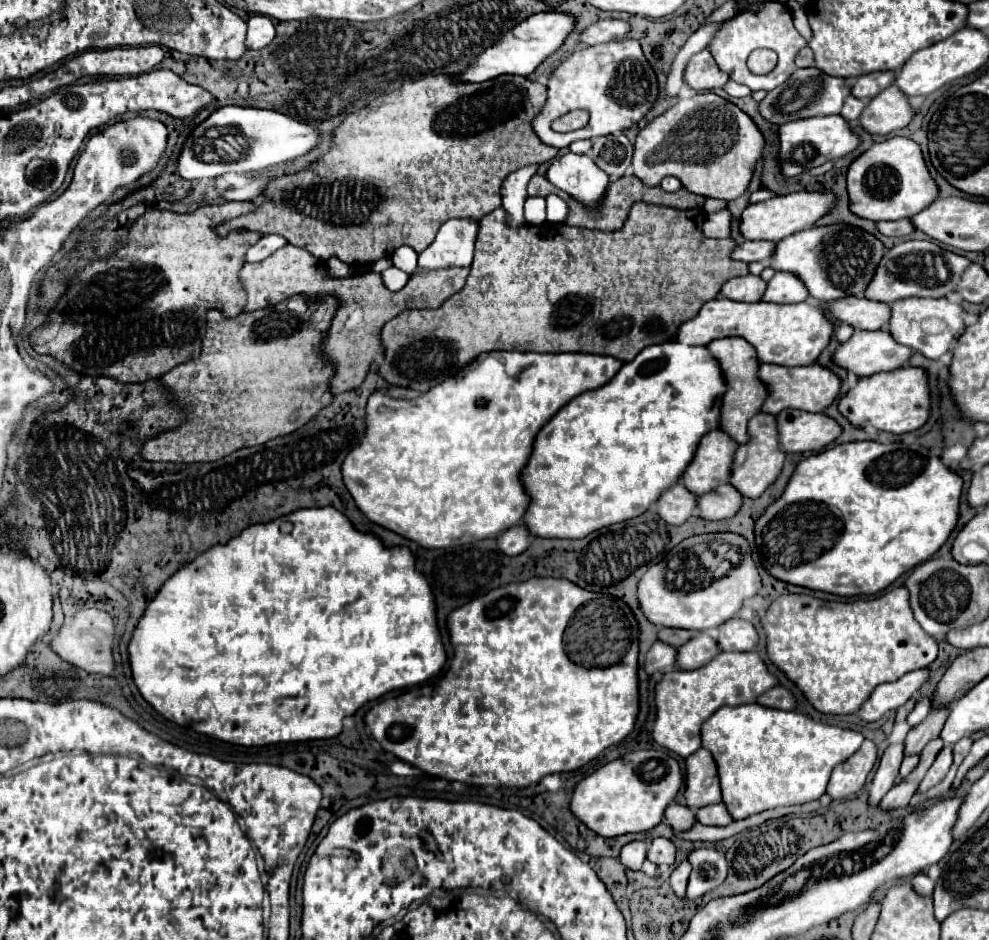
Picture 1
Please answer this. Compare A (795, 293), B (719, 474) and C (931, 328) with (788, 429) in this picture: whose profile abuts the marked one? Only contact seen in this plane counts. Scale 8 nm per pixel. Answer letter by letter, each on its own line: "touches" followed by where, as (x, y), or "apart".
A: apart
B: apart
C: apart

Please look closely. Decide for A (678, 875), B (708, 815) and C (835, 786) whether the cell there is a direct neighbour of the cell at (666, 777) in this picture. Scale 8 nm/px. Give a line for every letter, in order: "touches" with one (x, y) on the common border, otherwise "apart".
A: apart
B: apart
C: apart

